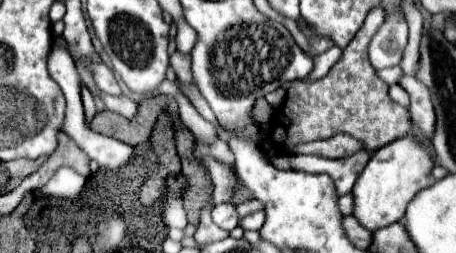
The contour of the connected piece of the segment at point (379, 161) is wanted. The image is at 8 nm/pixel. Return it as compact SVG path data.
M408 136L382 146L370 158L370 162L366 164L364 172L358 176L358 180L350 192L354 198L354 212L352 214L370 232L376 232L378 228L400 222L408 202L420 190L434 184L432 166L434 164L432 164L432 158L428 156L428 152L420 146L420 142L412 142Z

